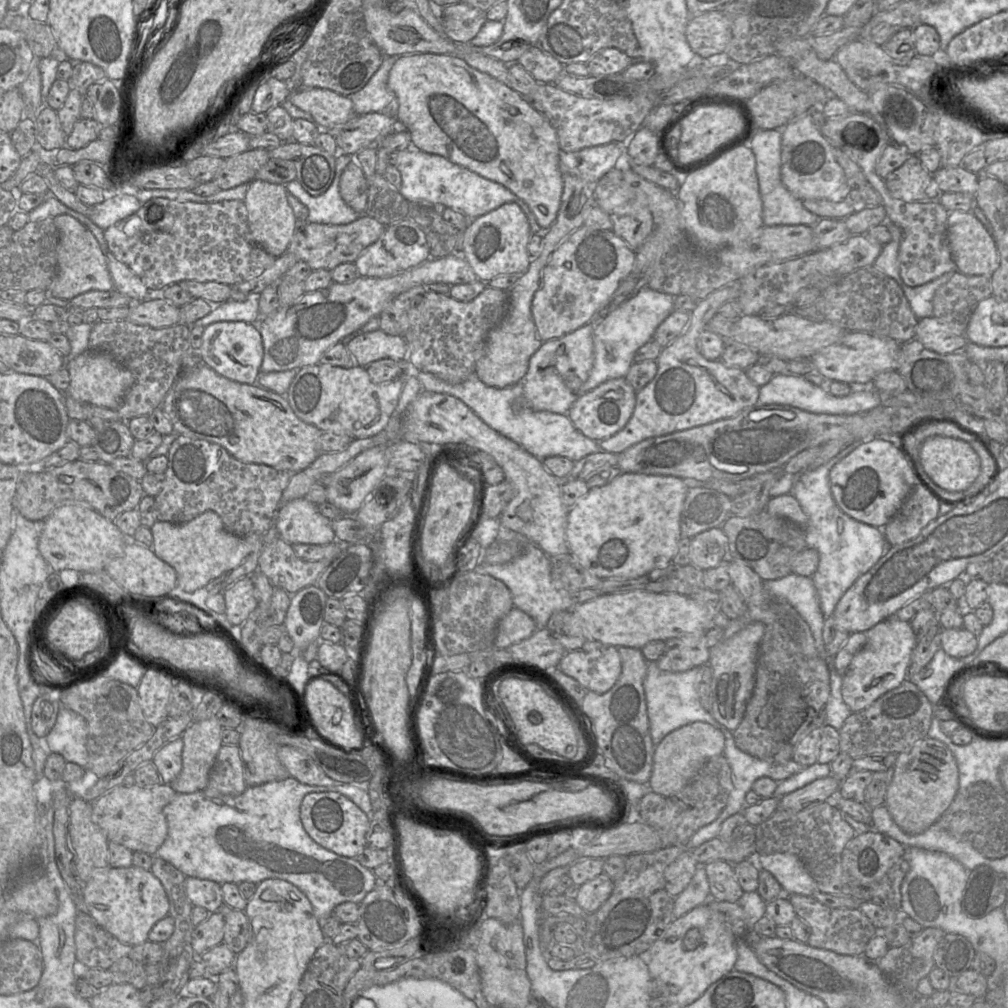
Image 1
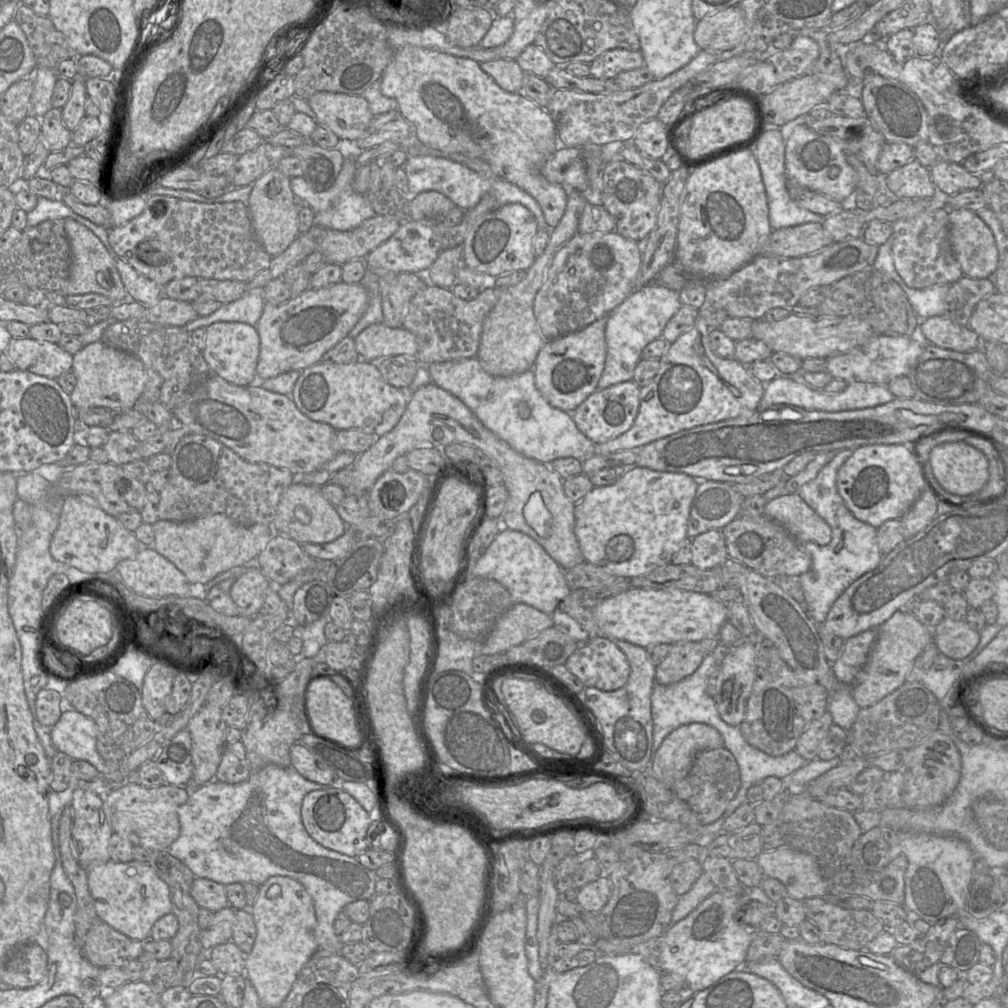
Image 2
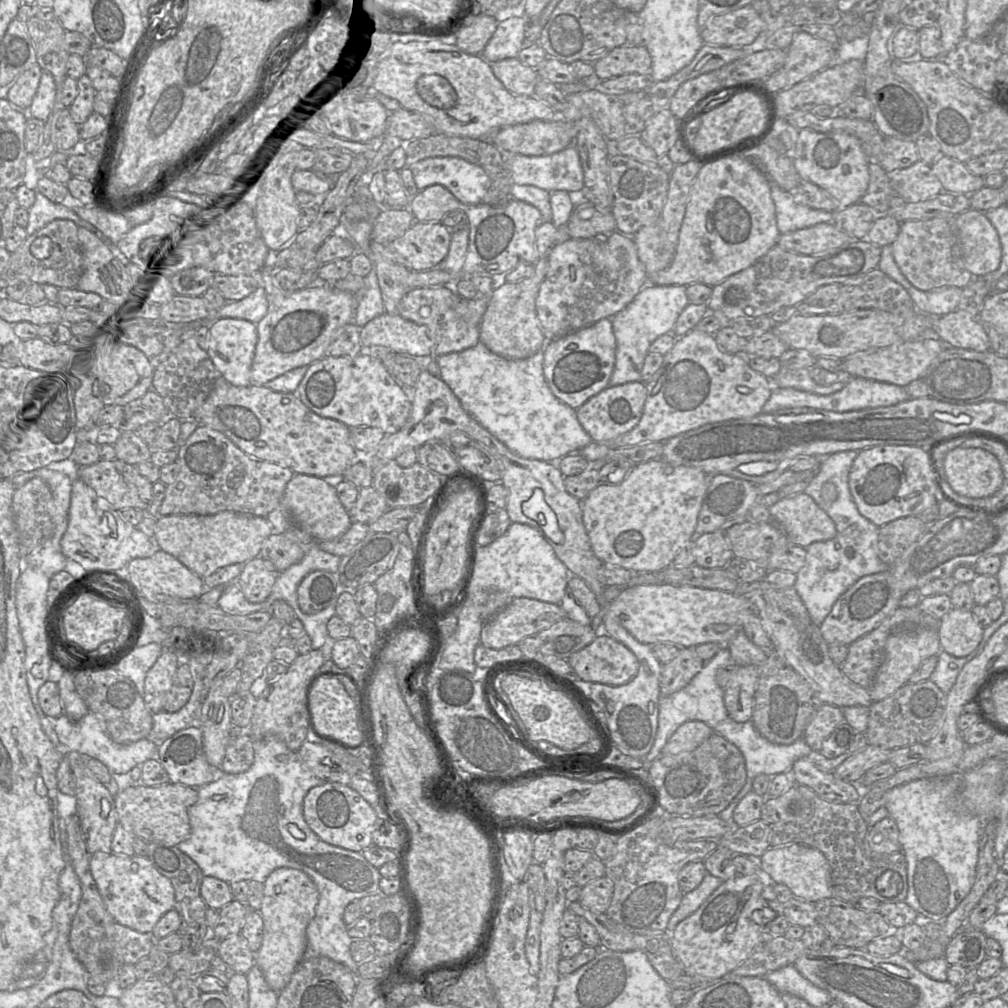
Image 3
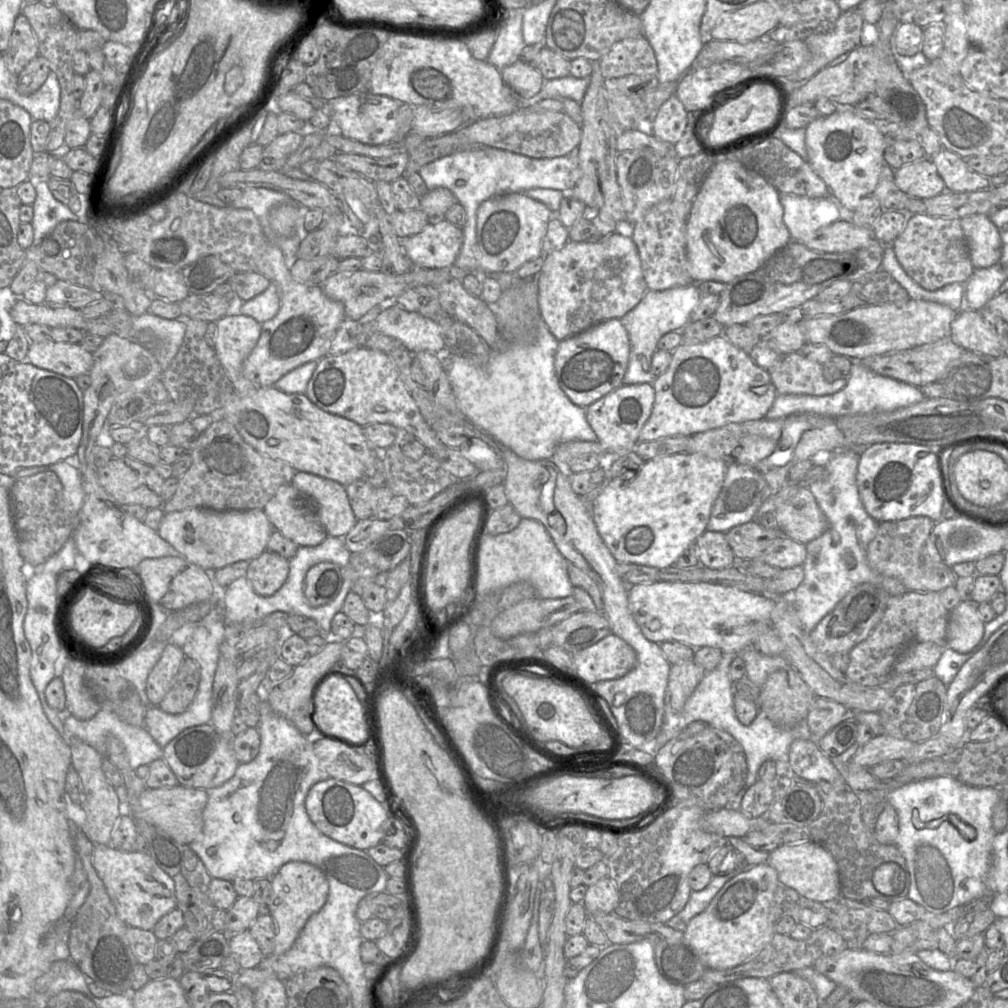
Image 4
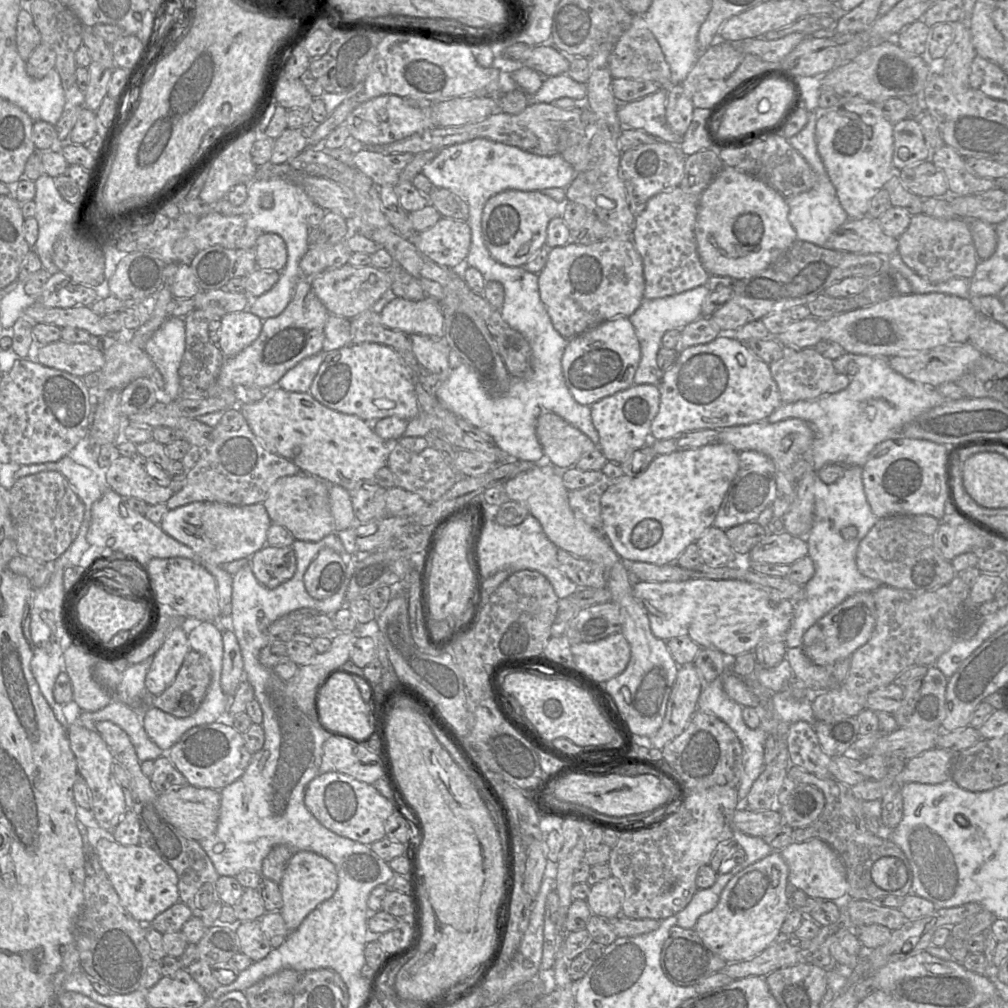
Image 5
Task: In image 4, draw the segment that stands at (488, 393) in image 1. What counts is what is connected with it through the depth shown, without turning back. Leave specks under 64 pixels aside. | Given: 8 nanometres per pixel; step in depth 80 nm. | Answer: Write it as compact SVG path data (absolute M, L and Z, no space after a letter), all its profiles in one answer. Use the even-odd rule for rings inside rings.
M541 318L532 342L507 342L505 348L491 351L485 367L475 367L466 359L453 355L451 367L447 370L460 414L525 460L549 460L557 446L564 442L598 440L586 420L586 408L573 404L559 387L554 369L554 357L559 342Z

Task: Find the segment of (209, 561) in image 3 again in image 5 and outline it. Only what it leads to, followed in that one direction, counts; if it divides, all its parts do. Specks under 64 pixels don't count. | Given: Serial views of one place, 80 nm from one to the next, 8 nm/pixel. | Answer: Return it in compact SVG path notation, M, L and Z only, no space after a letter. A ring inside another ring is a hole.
M192 502L169 510L159 526L177 541L190 547L203 562L224 565L240 558L250 558L267 544L267 534L272 522L263 503L229 505L219 502Z

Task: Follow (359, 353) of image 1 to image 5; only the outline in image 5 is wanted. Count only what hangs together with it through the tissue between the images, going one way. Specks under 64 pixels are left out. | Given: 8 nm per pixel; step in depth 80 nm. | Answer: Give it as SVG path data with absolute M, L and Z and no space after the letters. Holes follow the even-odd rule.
M429 296L420 301L396 297L384 307L380 317L384 326L408 336L420 334L433 338L444 337L441 304Z

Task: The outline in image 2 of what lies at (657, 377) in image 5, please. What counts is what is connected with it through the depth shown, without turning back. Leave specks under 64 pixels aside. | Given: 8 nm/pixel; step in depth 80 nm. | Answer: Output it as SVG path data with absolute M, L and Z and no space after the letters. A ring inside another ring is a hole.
M649 283L634 290L626 300L609 315L605 327L606 359L597 389L602 390L615 384L631 381L634 369L641 360L643 349L652 341L662 337L669 320L679 311L680 292L657 283Z

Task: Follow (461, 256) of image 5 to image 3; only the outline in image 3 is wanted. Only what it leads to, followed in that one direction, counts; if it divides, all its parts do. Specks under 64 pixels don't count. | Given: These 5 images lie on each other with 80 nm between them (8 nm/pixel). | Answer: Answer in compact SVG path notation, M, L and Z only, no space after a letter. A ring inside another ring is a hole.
M416 221L401 237L389 243L394 261L411 271L428 271L447 256L452 232L441 222Z

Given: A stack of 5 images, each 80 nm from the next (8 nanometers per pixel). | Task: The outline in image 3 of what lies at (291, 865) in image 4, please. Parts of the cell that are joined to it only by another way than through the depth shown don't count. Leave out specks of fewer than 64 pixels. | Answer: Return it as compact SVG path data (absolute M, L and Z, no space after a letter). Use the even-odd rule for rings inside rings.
M278 868L264 881L259 910L264 922L263 940L255 954L255 965L260 968L271 989L280 992L290 981L293 972L304 959L306 928L315 916L319 892L312 879L303 871Z

